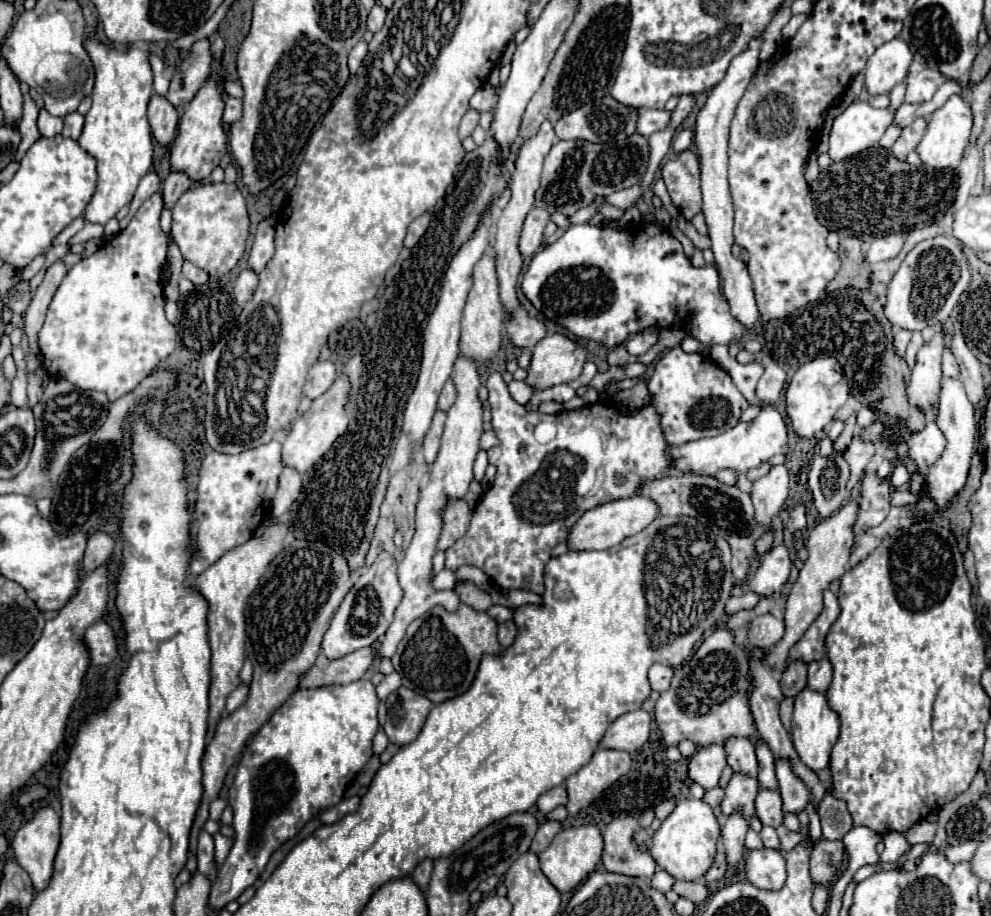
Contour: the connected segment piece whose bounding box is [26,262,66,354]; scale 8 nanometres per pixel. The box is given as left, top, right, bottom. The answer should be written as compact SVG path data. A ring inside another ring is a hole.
M56 262L48 268L42 284L38 286L28 310L26 310L26 336L28 336L28 344L30 344L30 352L32 354L40 354L38 350L38 330L42 328L42 322L46 318L46 310L62 282L62 278L66 276L66 266L62 262Z

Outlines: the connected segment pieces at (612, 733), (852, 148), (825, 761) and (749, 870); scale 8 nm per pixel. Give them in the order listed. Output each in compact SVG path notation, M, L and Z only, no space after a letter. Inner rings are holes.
M634 710L622 714L608 726L604 738L600 740L600 748L624 750L624 752L634 752L642 748L650 736L650 720L652 718L646 710Z
M852 102L836 120L830 132L830 158L840 162L874 146L894 120L894 110L878 110L868 102Z
M804 688L794 698L794 716L792 716L792 742L800 756L800 760L814 772L820 772L828 768L830 764L830 750L838 740L838 716L830 710L826 696L820 692L814 692L810 688Z
M752 850L746 858L746 876L756 888L780 890L786 882L786 862L776 850Z

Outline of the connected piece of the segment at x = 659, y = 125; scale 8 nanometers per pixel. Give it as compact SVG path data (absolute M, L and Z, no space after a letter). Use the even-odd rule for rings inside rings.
M642 110L638 118L638 134L648 138L650 134L668 128L670 112L666 110Z

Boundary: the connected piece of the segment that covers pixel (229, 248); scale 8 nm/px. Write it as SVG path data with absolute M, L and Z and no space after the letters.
M210 182L188 188L172 206L172 238L178 244L182 258L206 270L214 278L232 272L246 250L250 234L250 218L246 198L236 184Z

